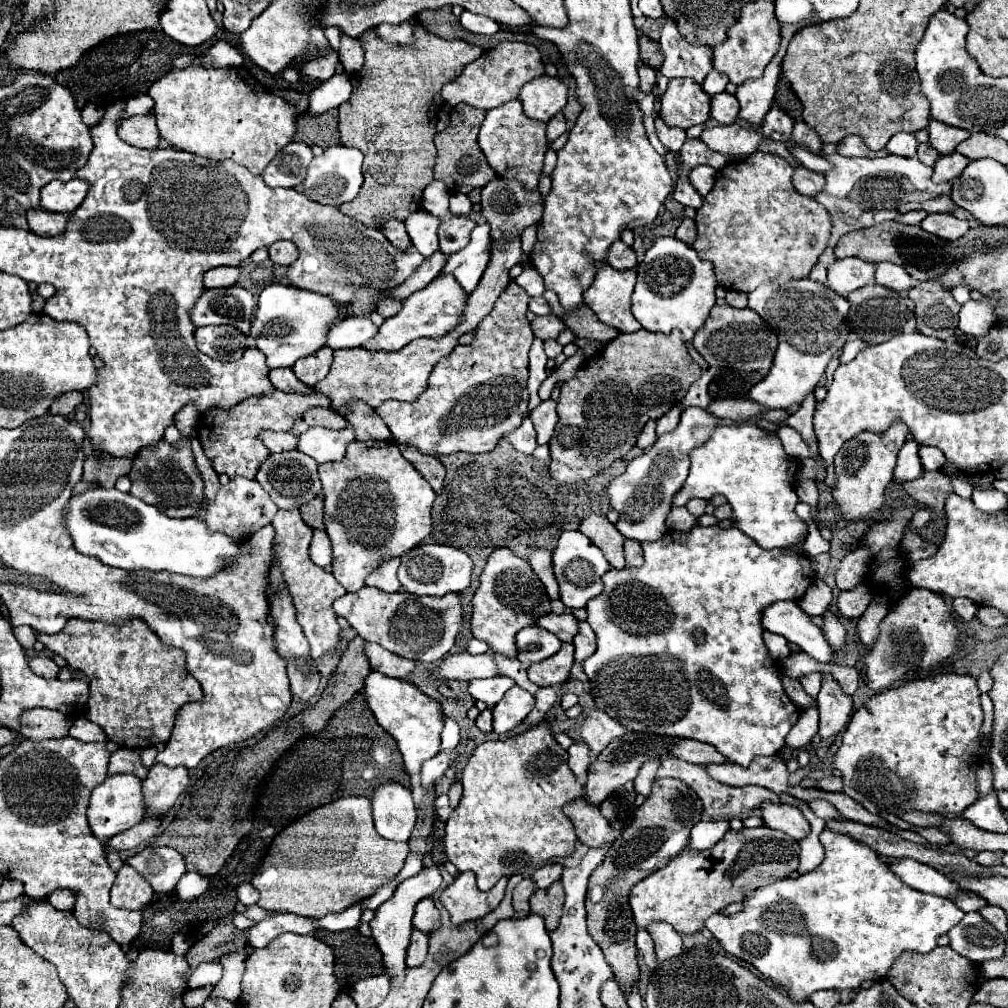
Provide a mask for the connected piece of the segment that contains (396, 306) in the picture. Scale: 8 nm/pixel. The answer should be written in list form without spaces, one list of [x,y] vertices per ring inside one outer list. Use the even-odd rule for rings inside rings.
[[[385,299],[385,301],[381,301],[381,303],[377,305],[377,313],[379,313],[383,319],[393,317],[393,315],[397,315],[399,311],[401,311],[401,303],[395,301],[395,299]]]

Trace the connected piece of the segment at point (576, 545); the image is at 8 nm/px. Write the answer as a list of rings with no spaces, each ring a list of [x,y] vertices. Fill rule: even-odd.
[[[563,531],[557,547],[553,551],[553,573],[559,583],[559,597],[565,607],[569,609],[581,609],[587,605],[591,597],[597,597],[601,593],[603,581],[601,577],[609,571],[609,563],[603,557],[601,549],[595,547],[581,531]]]

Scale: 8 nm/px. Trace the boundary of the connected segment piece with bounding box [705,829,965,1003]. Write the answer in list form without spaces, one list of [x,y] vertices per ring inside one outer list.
[[[825,829],[819,839],[827,853],[815,871],[797,879],[787,877],[757,887],[753,893],[743,897],[743,909],[739,913],[727,917],[717,915],[705,921],[705,927],[727,953],[751,963],[795,1003],[809,1001],[815,991],[853,989],[861,987],[863,981],[883,979],[903,951],[923,953],[925,949],[933,949],[937,937],[955,927],[965,915],[949,899],[909,889],[909,885],[905,885],[889,865],[883,863],[875,849],[855,841],[847,833]]]

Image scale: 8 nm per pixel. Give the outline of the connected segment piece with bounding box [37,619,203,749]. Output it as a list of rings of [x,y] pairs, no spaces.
[[[69,619],[67,625],[55,633],[55,635],[41,635],[37,633],[37,639],[53,653],[59,653],[69,667],[79,669],[89,677],[89,701],[87,701],[86,717],[103,725],[103,733],[107,741],[117,743],[119,747],[127,749],[143,749],[151,745],[151,733],[153,733],[153,745],[167,743],[171,739],[171,731],[175,727],[175,719],[179,709],[185,703],[201,701],[203,689],[199,681],[187,671],[185,665],[185,651],[167,647],[161,643],[161,639],[149,629],[149,625],[141,619],[131,619],[123,625],[107,625],[101,621],[75,621]]]

